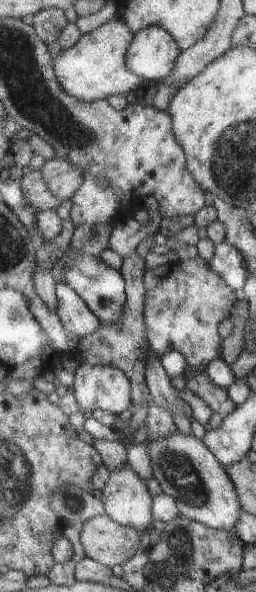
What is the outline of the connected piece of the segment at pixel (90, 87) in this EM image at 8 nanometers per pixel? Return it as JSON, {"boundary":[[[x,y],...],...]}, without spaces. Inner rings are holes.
{"boundary":[[[118,16],[99,30],[86,33],[75,48],[60,49],[54,53],[54,68],[62,88],[74,98],[90,103],[119,94],[127,96],[140,88],[140,84],[144,84],[146,80],[132,72],[126,62],[134,36],[132,28]]]}

